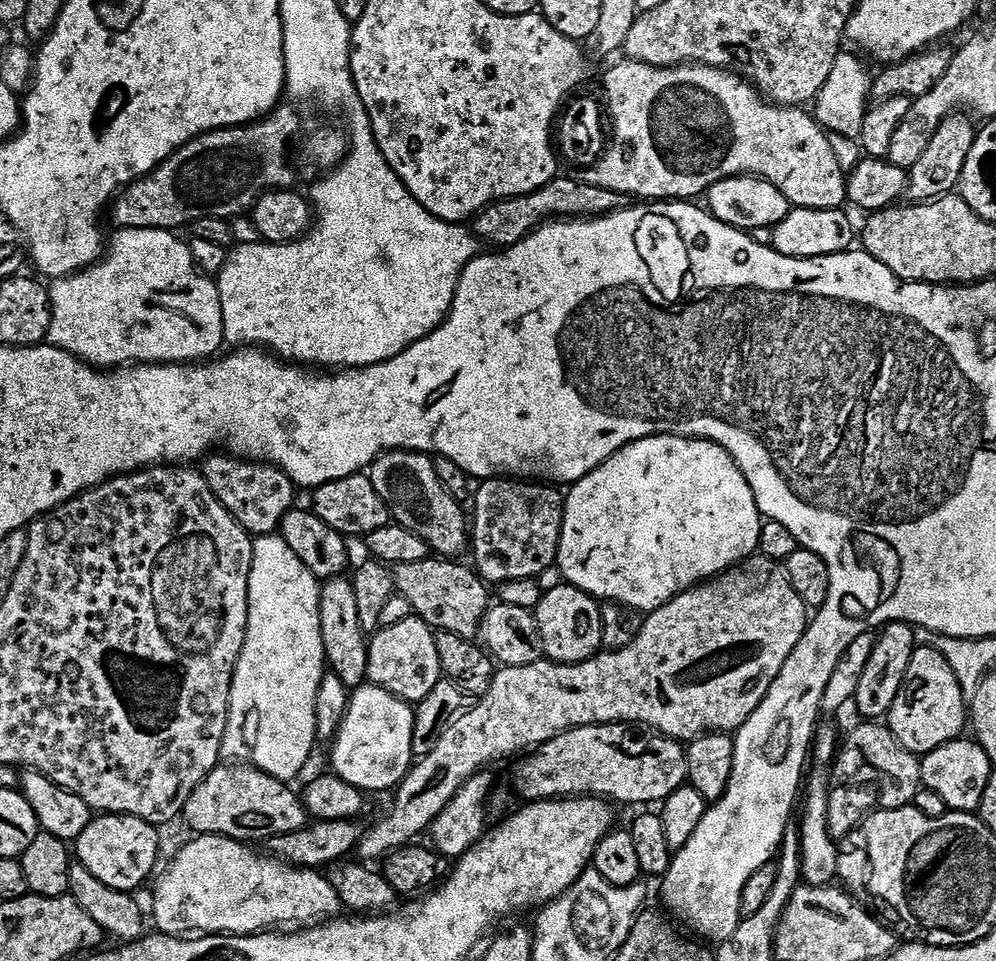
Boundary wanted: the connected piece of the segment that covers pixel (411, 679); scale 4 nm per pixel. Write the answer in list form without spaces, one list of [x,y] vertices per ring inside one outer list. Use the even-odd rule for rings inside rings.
[[[413,614],[406,622],[398,622],[398,626],[381,628],[369,639],[367,683],[377,684],[382,690],[415,706],[438,686],[441,678],[436,632],[419,616]]]

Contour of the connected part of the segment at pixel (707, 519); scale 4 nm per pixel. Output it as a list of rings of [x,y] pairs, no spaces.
[[[647,436],[618,449],[609,460],[599,464],[593,472],[586,474],[577,484],[567,489],[556,564],[559,565],[567,583],[582,590],[587,596],[593,596],[597,602],[630,606],[647,614],[666,606],[666,602],[670,602],[678,594],[687,592],[697,584],[711,580],[727,568],[733,568],[735,564],[747,560],[760,547],[761,523],[762,517],[756,505],[754,490],[750,490],[750,482],[746,482],[735,458],[726,449],[709,440],[693,440],[690,436]]]

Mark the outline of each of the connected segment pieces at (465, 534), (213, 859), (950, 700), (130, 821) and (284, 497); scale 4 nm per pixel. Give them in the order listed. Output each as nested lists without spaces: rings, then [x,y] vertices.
[[[385,452],[371,466],[370,475],[374,482],[374,490],[386,502],[392,511],[392,520],[401,524],[406,530],[418,534],[428,543],[429,549],[440,558],[460,558],[470,548],[470,520],[463,512],[461,501],[450,498],[446,490],[442,490],[442,482],[438,482],[438,474],[434,474],[434,459],[423,452]]]
[[[207,834],[197,835],[196,840],[192,840],[176,857],[172,860],[172,865],[159,873],[160,881],[156,884],[156,893],[152,896],[152,912],[150,908],[150,916],[156,919],[156,924],[161,933],[166,936],[179,936],[181,938],[191,937],[193,934],[211,934],[213,936],[254,936],[262,932],[270,932],[273,930],[303,930],[311,928],[315,925],[325,923],[330,920],[337,919],[341,915],[342,905],[338,898],[338,890],[334,890],[331,879],[323,871],[313,870],[310,868],[295,868],[293,864],[286,863],[282,858],[277,858],[271,854],[263,854],[259,856],[255,852],[255,847],[249,846],[247,843],[232,840],[229,836],[209,836]]]
[[[917,647],[916,653],[910,658],[902,690],[898,690],[898,698],[894,698],[894,706],[886,717],[887,727],[891,728],[898,742],[906,746],[906,750],[923,754],[938,750],[938,746],[957,739],[969,720],[970,708],[966,703],[966,694],[954,670],[950,670],[950,662],[946,662],[938,650]]]
[[[100,814],[92,819],[90,826],[86,826],[74,842],[74,856],[83,868],[98,878],[98,882],[106,882],[106,886],[114,890],[132,894],[152,871],[157,871],[160,836],[156,832],[159,832],[157,825],[137,816]]]
[[[231,454],[209,455],[203,461],[202,475],[218,502],[253,538],[279,533],[284,515],[294,507],[292,499],[298,495],[296,485],[280,467]]]

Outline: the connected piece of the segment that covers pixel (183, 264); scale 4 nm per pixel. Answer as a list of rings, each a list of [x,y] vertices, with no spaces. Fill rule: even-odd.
[[[122,228],[115,234],[106,258],[82,272],[51,281],[52,322],[47,343],[101,370],[137,364],[195,364],[213,359],[226,344],[222,298],[217,281],[197,267],[189,245],[167,228]]]

